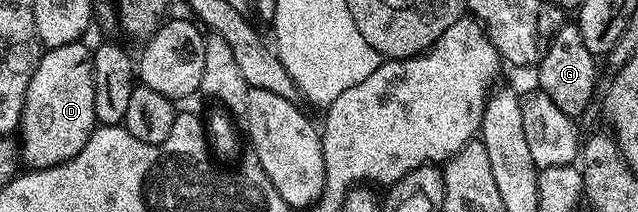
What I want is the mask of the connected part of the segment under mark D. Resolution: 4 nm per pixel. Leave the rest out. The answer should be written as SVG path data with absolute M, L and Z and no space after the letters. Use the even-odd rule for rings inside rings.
M83 41L65 46L53 46L39 55L36 70L24 93L24 107L20 113L18 158L28 170L45 170L70 161L86 144L98 123L94 116L94 80L92 79L92 55Z

